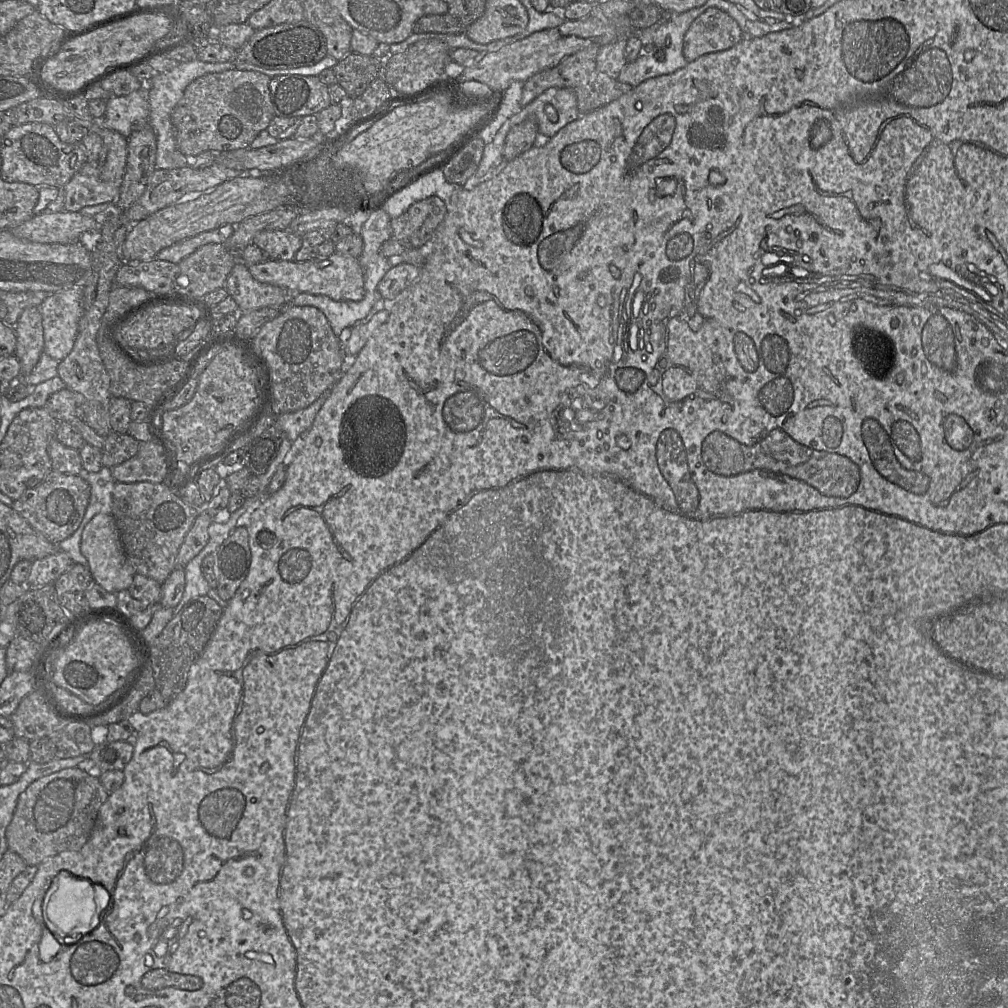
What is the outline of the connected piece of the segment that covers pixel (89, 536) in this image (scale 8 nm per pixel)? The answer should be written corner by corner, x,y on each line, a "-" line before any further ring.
100,513
90,520
82,532
80,551
88,562
94,583
113,594
129,589
136,572
124,554
119,531
112,514

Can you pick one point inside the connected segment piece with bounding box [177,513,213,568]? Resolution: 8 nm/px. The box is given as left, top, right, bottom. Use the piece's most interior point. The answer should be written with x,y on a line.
196,539

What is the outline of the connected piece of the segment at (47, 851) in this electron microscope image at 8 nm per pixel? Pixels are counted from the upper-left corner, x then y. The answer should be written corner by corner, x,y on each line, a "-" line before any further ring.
72,767
60,770
50,775
39,778
32,782
18,797
17,805
13,814
13,818
5,831
5,837
7,841
8,849
17,853
28,866
38,866
45,859
55,856
65,851
79,851
88,841
91,836
92,830
95,826
95,822
98,816
98,812
102,804
106,801
110,793
108,793
103,787
98,775
95,773
87,773
86,771

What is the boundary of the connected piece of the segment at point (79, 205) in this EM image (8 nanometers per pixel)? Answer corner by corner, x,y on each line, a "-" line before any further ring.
86,162
64,186
64,210
79,212
83,207
115,203
121,181
105,182
100,178
98,162

